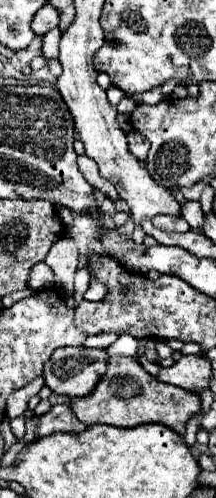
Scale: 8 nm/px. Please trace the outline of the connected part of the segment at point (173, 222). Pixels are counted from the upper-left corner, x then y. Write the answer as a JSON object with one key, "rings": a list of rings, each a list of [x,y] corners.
{"rings":[[[170,215],[152,217],[152,225],[166,233],[182,233],[182,231],[190,229],[190,225],[186,225],[186,221],[182,217],[170,217]]]}

